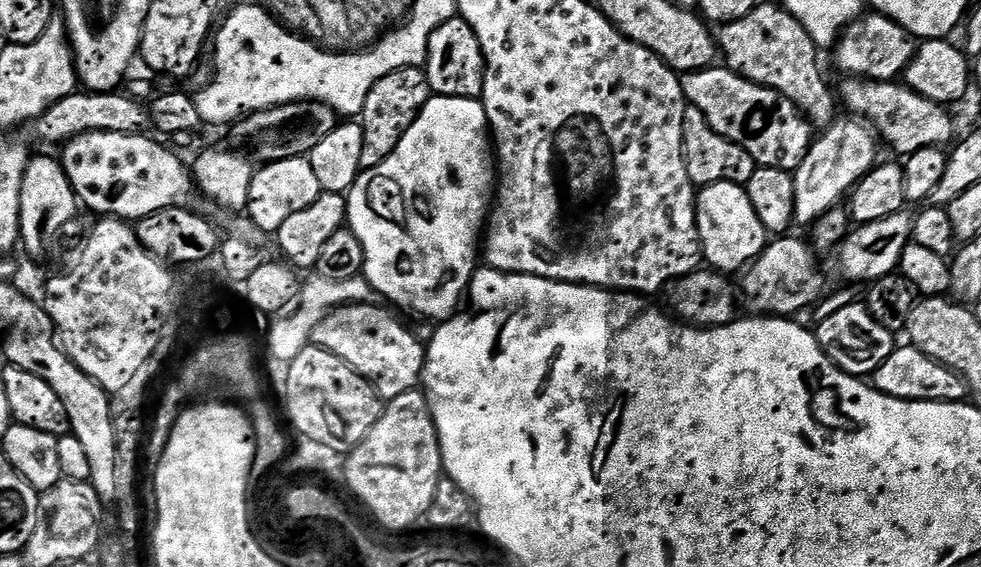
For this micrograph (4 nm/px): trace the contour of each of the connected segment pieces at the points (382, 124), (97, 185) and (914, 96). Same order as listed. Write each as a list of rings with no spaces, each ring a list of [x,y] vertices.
[[[423,68],[394,70],[394,74],[386,74],[386,78],[382,78],[382,82],[378,82],[374,90],[370,90],[362,113],[364,145],[361,169],[373,168],[378,166],[378,162],[390,158],[394,146],[398,146],[402,134],[406,134],[408,127],[416,121],[431,95],[432,87],[428,85],[428,75]]]
[[[87,132],[63,145],[62,163],[72,188],[76,191],[77,201],[83,207],[85,204],[92,212],[101,212],[98,213],[101,217],[115,217],[125,222],[141,220],[164,208],[191,205],[194,176],[189,165],[187,168],[171,147],[163,148],[158,141],[152,139],[151,135],[131,136],[113,132]]]
[[[841,79],[838,100],[849,108],[851,115],[863,118],[874,129],[877,137],[884,140],[900,155],[913,156],[923,148],[948,146],[953,143],[954,133],[949,109],[930,98],[922,98],[917,92],[900,82],[890,80]]]

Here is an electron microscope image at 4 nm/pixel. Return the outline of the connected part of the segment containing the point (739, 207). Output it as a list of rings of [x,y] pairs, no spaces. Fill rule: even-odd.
[[[734,182],[705,184],[696,197],[696,225],[702,256],[713,269],[725,274],[739,273],[758,259],[770,243],[770,234],[762,226],[748,197],[745,185]]]

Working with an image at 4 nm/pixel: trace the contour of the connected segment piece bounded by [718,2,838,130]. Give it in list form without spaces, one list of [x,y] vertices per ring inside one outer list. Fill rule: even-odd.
[[[757,3],[756,9],[738,22],[723,25],[718,32],[723,63],[750,82],[778,90],[800,109],[813,129],[823,130],[837,119],[838,100],[820,73],[816,44],[806,30],[783,7]]]

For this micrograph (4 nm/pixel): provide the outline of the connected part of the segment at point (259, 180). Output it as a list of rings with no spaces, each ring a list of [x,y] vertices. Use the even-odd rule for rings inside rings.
[[[307,156],[269,160],[257,167],[250,182],[249,202],[246,215],[256,223],[256,227],[264,234],[275,234],[286,222],[286,218],[298,214],[298,210],[306,210],[320,197],[322,189],[318,177],[314,174],[314,166]]]

